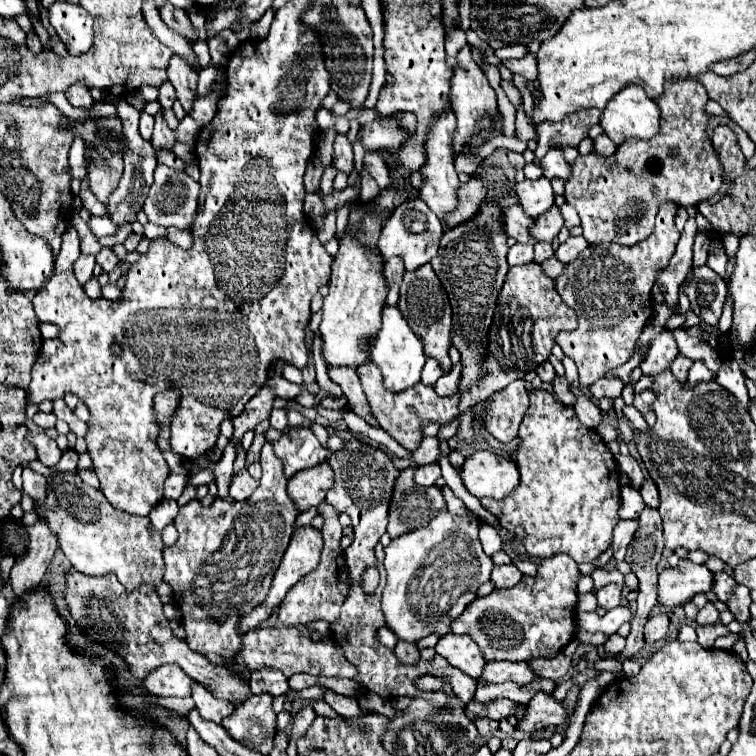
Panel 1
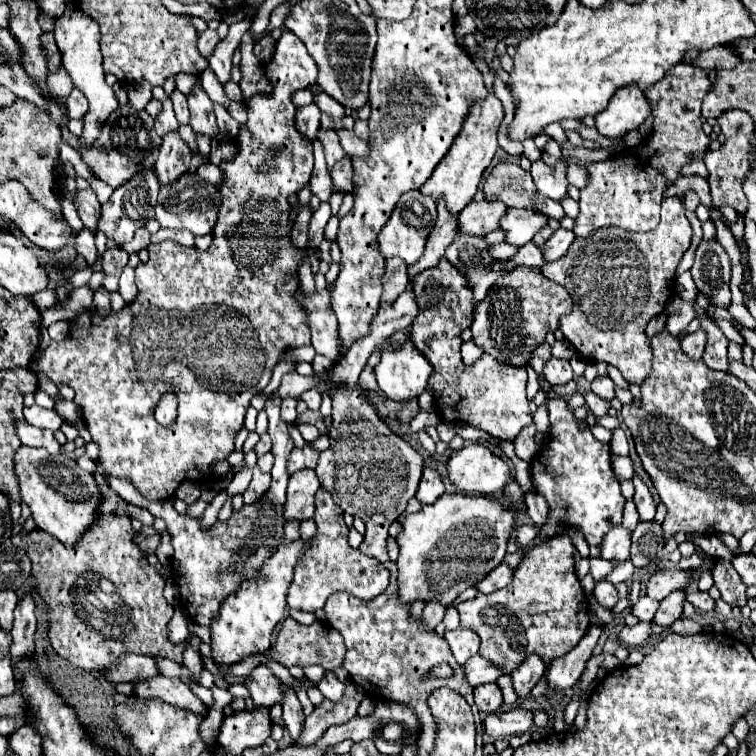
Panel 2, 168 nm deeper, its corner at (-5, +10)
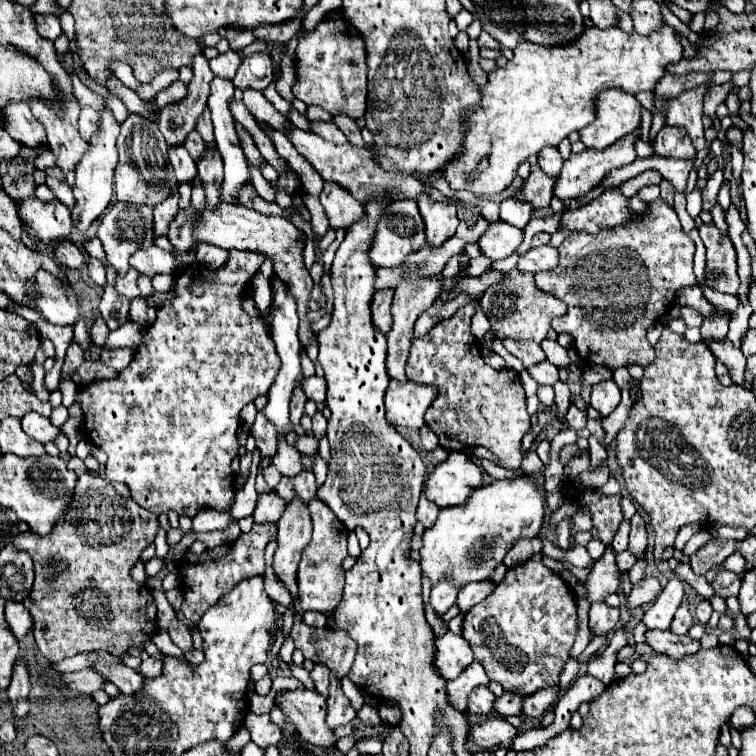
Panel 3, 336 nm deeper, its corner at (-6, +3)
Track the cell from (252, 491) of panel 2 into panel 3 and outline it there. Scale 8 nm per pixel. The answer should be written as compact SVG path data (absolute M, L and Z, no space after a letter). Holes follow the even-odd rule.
M277 491L271 493L261 493L257 499L257 507L253 511L255 523L269 523L269 521L279 521L281 513L285 509L285 501Z

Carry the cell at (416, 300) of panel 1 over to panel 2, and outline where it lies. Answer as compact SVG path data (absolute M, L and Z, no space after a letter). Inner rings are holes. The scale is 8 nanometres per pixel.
M442 258L436 270L420 274L420 278L412 282L412 290L420 304L420 314L412 324L412 344L434 368L428 390L436 400L436 414L448 424L464 422L500 440L512 442L520 430L532 422L532 412L526 400L526 368L496 362L496 358L487 353L470 366L462 362L460 336L464 328L470 328L474 318L470 282Z

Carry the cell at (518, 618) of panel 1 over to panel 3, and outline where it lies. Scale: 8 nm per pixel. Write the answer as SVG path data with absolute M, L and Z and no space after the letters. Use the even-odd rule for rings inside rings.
M543 553L533 555L525 563L507 571L497 589L479 605L465 613L463 637L471 643L475 659L485 667L489 679L503 685L505 691L531 695L545 687L559 685L561 671L569 659L569 651L577 637L577 603L571 587L543 563Z

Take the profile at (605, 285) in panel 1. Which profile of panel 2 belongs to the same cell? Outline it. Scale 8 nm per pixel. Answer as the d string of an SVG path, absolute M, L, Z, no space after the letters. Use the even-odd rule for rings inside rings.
M670 196L662 200L662 220L652 232L634 234L620 228L600 228L592 232L588 238L576 238L564 258L544 264L540 272L564 286L572 298L572 312L560 318L560 330L564 338L576 348L576 352L590 362L606 362L616 366L626 382L642 384L652 366L652 348L646 336L646 324L652 316L664 312L668 298L674 294L674 276L676 268L690 248L692 228L684 216L682 202L678 196Z

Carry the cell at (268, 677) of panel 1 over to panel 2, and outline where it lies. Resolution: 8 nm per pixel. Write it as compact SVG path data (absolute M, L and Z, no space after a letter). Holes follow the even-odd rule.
M288 694L288 698L284 698L284 706L282 708L284 708L282 720L286 724L286 730L290 732L292 742L296 742L300 738L300 732L304 728L304 720L306 720L296 694Z

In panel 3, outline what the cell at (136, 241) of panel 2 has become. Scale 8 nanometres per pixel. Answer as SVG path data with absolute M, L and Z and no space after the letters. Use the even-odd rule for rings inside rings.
M151 245L149 249L139 249L137 253L133 253L129 263L139 273L149 275L149 277L153 277L155 273L173 273L175 271L175 257L157 245Z

